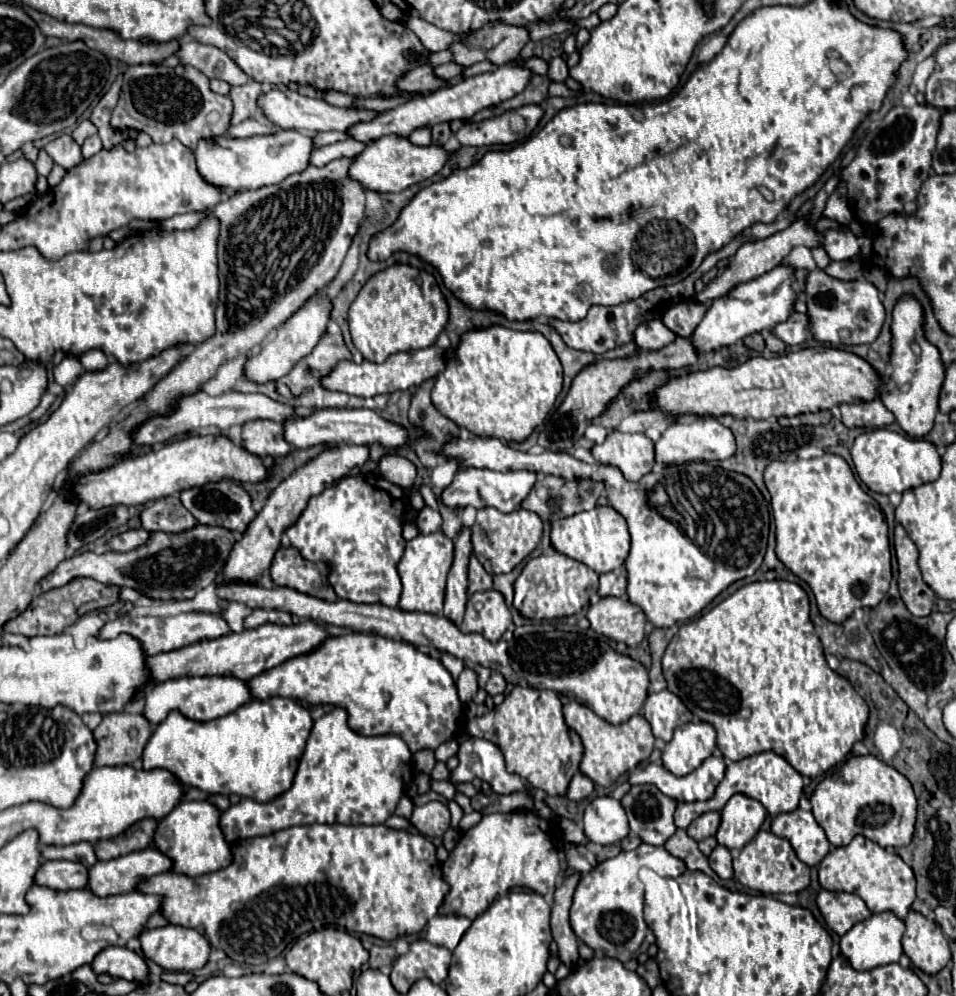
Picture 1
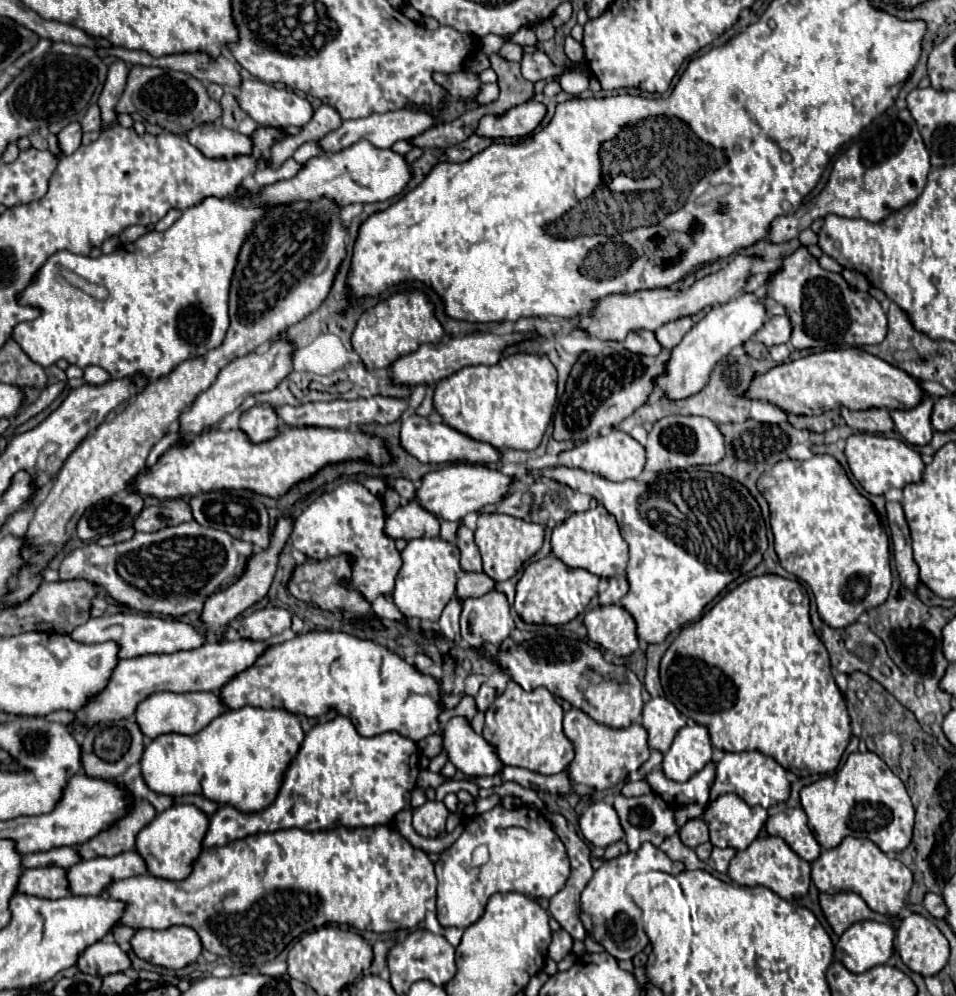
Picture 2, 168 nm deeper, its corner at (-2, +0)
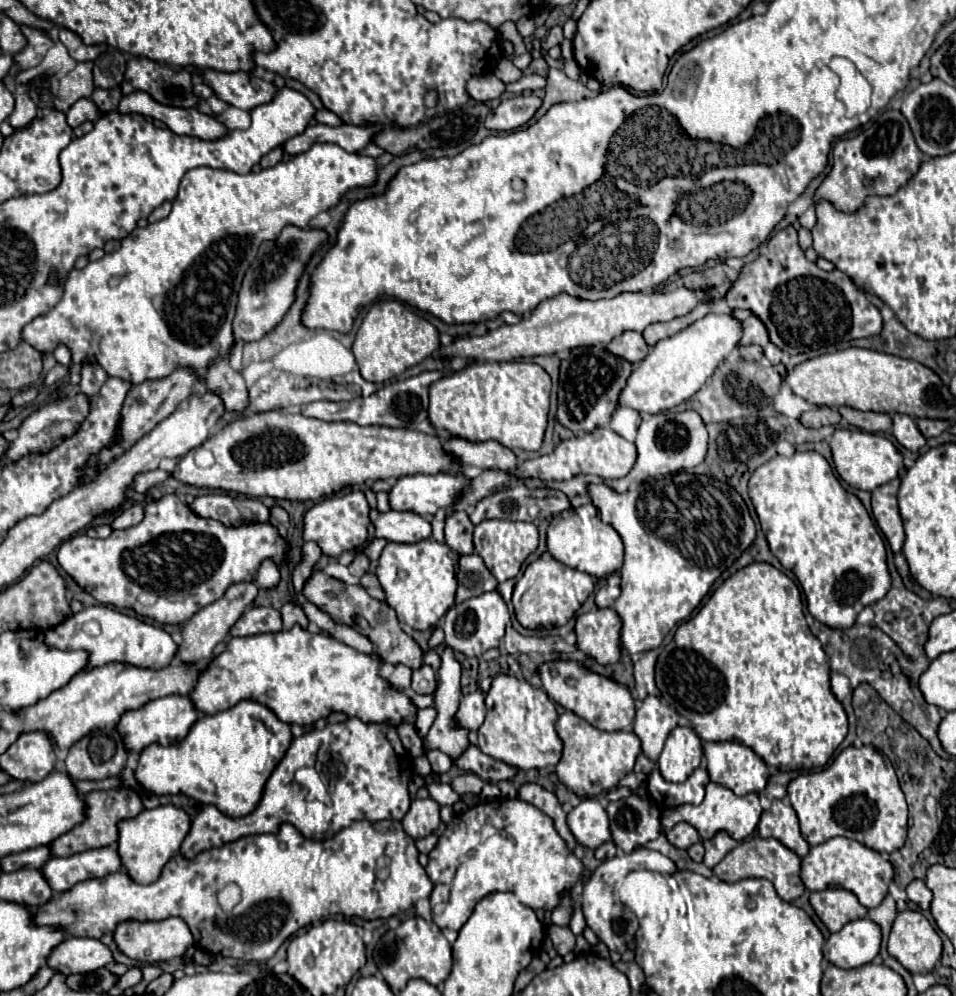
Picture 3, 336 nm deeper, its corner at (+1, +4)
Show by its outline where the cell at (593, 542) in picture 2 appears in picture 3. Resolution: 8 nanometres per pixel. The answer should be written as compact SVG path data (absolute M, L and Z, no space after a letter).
M593 504L569 508L557 514L549 522L547 530L547 550L551 556L565 566L587 572L595 578L605 578L623 566L623 542L617 530L611 524L605 524L599 516L599 510Z

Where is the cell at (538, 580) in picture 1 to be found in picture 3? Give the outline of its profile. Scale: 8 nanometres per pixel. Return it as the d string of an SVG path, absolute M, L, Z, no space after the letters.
M543 552L541 558L531 562L523 576L513 588L513 608L515 616L525 628L537 626L563 626L567 620L581 608L587 596L593 592L593 578L585 572L569 568L555 560L549 552Z

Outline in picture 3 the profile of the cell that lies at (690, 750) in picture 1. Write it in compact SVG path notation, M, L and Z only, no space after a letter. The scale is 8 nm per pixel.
M677 726L669 734L657 760L659 770L669 782L683 782L703 758L703 742L691 726Z

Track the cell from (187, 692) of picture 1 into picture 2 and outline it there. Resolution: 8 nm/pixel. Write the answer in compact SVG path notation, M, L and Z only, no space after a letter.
M156 692L142 700L136 708L136 724L148 738L162 736L164 732L180 732L180 734L196 734L206 728L216 716L224 712L224 706L214 692L188 692L188 694L174 694L174 692Z

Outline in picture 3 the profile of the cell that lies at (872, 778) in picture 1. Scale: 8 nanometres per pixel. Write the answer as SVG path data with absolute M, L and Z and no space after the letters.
M875 746L845 748L825 770L813 772L813 774L803 774L803 776L797 776L795 780L791 780L789 788L787 788L787 796L799 816L801 834L811 846L823 844L835 836L845 836L845 838L853 838L853 840L881 852L881 854L891 854L893 850L901 848L907 840L907 804L905 804L903 790L899 786L899 780L897 780L897 774L895 774L891 762L883 754L879 754L879 750Z

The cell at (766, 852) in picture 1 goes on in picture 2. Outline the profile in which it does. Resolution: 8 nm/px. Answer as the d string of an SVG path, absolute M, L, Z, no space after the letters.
M770 836L756 838L744 852L736 852L736 856L730 860L728 876L740 886L762 884L774 890L784 900L798 900L810 888L810 864L806 860L800 860L800 856L796 856L796 852L792 852L792 848L782 838Z

